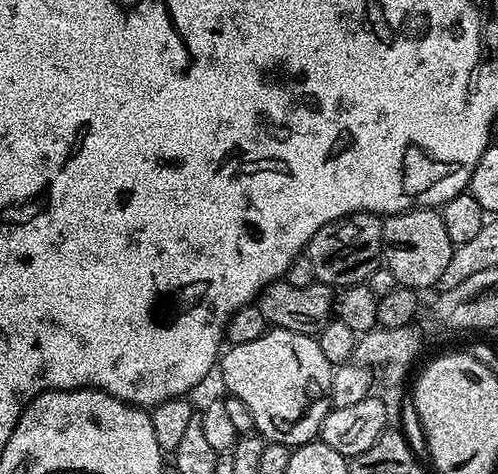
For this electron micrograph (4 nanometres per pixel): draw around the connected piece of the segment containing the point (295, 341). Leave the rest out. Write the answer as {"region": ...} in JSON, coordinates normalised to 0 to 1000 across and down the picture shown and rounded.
{"region":[[[534,692],[532,703],[520,707],[520,715],[504,715],[504,724],[460,728],[442,747],[440,787],[442,778],[444,804],[454,821],[450,827],[482,842],[504,865],[512,907],[534,932],[550,930],[562,939],[594,943],[616,937],[643,916],[649,884],[665,861],[661,827],[671,772],[663,770],[657,749],[649,749],[635,709],[600,698]]]}

